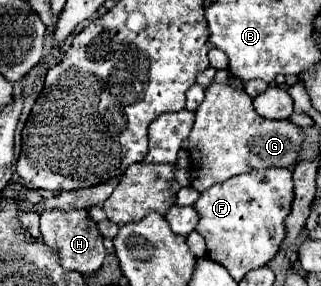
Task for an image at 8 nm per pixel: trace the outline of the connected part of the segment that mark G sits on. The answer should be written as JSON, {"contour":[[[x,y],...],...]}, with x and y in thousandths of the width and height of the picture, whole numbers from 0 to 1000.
{"contour":[[[713,276],[713,290],[695,297],[651,297],[639,318],[639,346],[632,360],[614,374],[614,409],[601,430],[601,451],[589,465],[589,542],[595,542],[595,654],[614,668],[645,668],[657,647],[701,633],[726,612],[751,612],[751,605],[776,605],[794,591],[832,591],[832,584],[913,584],[938,507],[950,493],[938,451],[925,437],[913,437],[907,423],[838,423],[819,416],[794,395],[788,367],[782,367],[782,339],[763,318],[726,311],[726,290],[745,276]]]}

